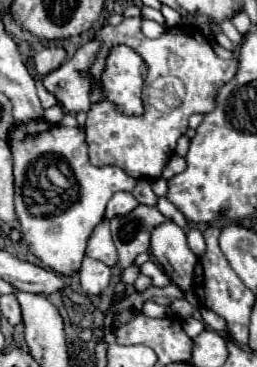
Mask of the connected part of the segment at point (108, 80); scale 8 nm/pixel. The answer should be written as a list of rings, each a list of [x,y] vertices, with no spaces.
[[[118,45],[106,59],[106,71],[102,77],[104,93],[116,103],[122,113],[140,115],[142,107],[142,85],[146,65],[138,53],[132,53],[126,45]]]

